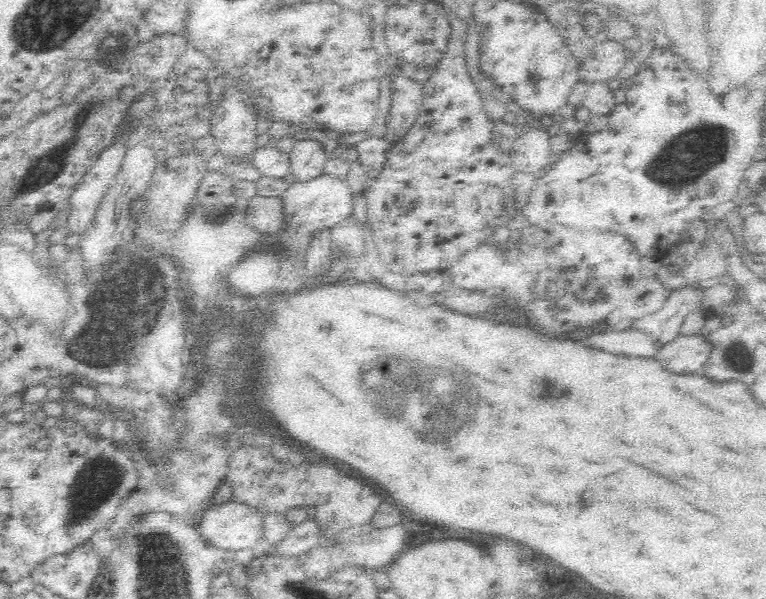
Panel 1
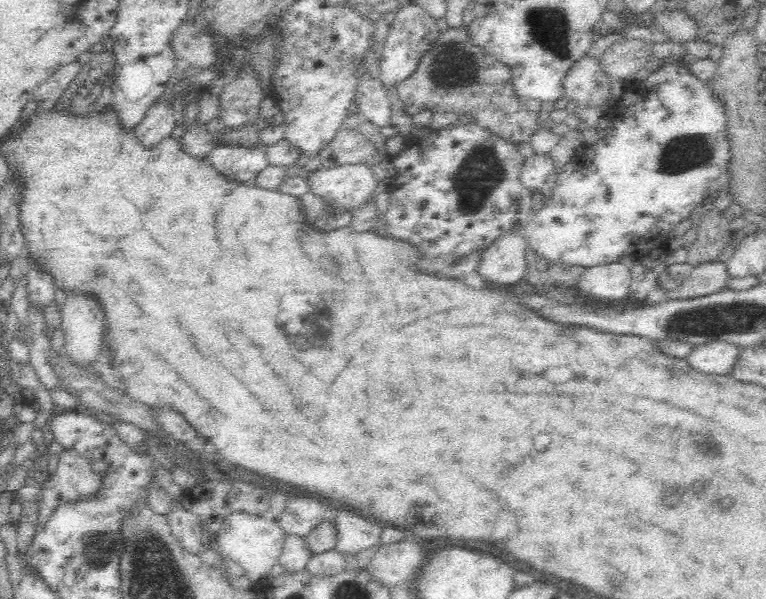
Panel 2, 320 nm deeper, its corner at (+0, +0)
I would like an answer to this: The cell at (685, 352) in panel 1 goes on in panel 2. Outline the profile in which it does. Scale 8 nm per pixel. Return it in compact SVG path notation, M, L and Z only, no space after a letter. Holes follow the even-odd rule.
M713 340L691 345L684 360L704 374L728 375L738 354L738 346L724 340Z

